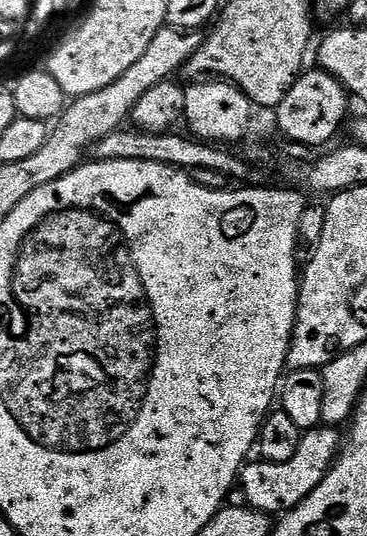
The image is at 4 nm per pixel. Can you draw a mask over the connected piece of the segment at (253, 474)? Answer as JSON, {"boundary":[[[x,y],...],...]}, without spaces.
{"boundary":[[[328,425],[314,427],[313,430],[305,431],[300,440],[300,448],[296,448],[296,456],[292,460],[283,462],[264,462],[261,460],[251,461],[243,466],[240,475],[240,490],[245,505],[252,510],[260,510],[271,516],[281,516],[287,510],[301,504],[308,495],[324,480],[324,476],[330,474],[338,460],[339,453],[344,445],[343,435]]]}

